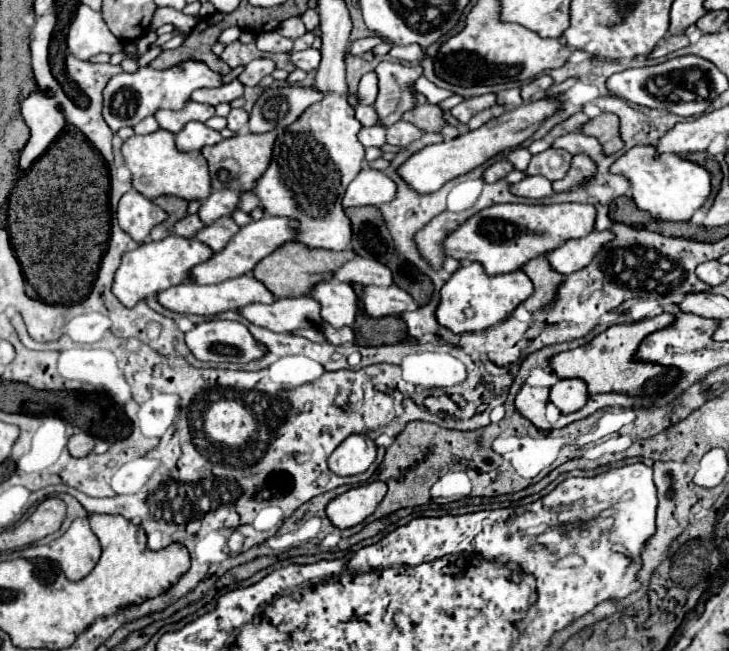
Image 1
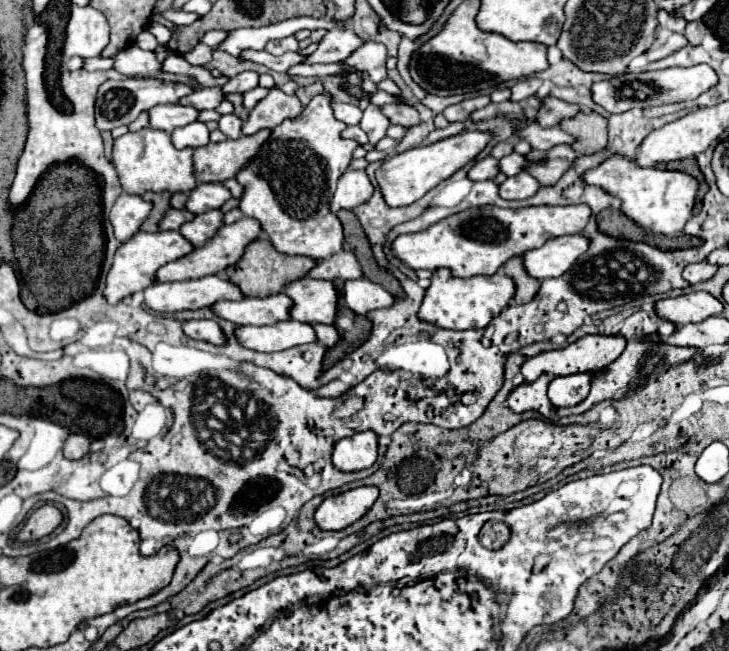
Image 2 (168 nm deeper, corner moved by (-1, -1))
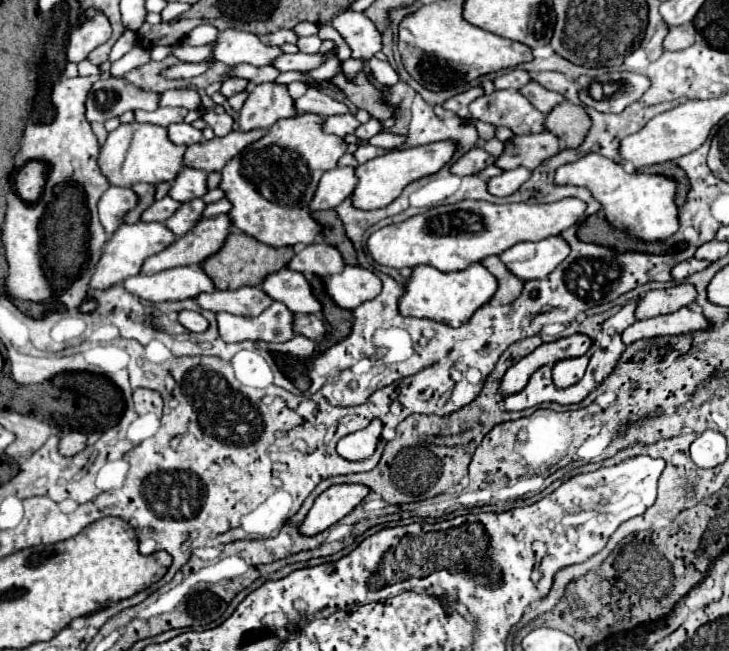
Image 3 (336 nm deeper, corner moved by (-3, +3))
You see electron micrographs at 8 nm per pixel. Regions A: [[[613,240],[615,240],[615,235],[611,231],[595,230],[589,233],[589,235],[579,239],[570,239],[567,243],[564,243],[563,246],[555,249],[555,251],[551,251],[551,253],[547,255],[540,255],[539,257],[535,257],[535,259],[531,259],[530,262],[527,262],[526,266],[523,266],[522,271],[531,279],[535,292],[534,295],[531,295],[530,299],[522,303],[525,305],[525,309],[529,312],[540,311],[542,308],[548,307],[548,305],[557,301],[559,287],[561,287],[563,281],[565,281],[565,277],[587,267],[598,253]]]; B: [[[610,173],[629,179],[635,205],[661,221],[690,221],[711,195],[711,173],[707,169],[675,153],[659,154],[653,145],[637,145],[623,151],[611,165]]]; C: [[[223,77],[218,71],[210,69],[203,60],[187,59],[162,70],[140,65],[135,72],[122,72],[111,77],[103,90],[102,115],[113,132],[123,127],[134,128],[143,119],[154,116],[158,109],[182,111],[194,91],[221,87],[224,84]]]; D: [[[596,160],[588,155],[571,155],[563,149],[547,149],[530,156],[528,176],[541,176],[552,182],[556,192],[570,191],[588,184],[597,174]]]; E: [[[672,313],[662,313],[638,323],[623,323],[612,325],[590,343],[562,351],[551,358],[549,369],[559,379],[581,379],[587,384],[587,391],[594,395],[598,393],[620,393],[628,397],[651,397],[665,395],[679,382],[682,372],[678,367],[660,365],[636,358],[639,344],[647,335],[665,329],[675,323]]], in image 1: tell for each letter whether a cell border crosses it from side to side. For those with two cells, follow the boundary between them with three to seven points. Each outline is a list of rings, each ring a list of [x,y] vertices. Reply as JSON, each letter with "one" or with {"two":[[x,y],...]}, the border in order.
{"A":{"two":[[546,255],[548,262],[565,276]]},"B":"one","C":"one","D":{"two":[[573,155],[570,160],[569,170],[561,178],[552,182]]},"E":"one"}

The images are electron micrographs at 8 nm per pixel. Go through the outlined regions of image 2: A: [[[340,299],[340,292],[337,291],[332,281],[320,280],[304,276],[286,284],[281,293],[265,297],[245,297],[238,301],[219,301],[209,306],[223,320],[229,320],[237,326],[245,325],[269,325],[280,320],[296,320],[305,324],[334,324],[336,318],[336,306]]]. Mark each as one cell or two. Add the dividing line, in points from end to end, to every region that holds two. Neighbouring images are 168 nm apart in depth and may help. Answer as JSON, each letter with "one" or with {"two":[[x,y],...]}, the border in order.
{"A":{"two":[[281,293],[289,301],[288,314],[290,318]]}}

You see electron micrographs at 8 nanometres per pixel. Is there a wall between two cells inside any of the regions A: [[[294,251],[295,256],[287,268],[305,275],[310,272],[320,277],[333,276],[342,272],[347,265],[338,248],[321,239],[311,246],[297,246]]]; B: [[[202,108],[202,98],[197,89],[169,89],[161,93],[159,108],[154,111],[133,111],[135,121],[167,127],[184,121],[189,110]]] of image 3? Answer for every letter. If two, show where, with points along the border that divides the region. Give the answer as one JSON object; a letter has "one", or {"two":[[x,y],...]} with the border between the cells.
{"A":"one","B":{"two":[[159,107],[182,106],[188,110]]}}

